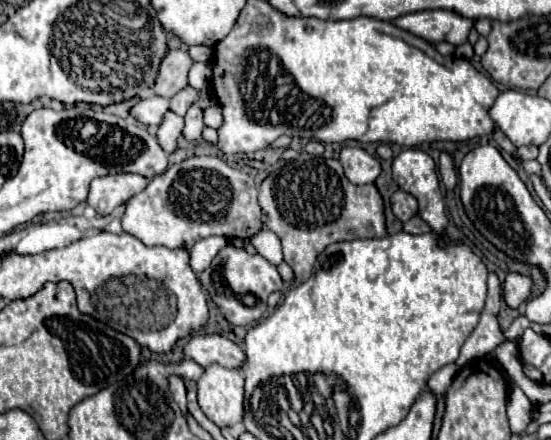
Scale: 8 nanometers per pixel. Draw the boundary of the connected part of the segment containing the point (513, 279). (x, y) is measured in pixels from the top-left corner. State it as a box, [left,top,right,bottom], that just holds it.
[503,274,531,310]

